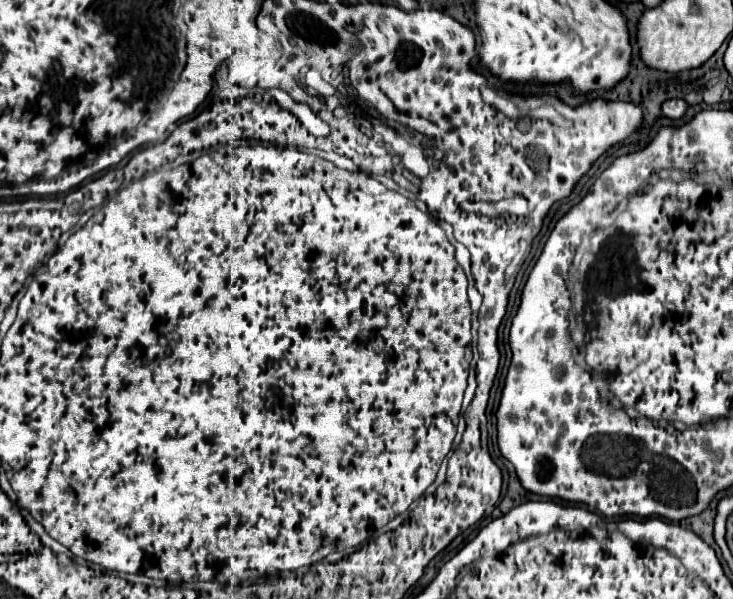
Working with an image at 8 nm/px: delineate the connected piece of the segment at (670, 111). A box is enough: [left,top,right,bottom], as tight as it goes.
[661,98,687,120]

